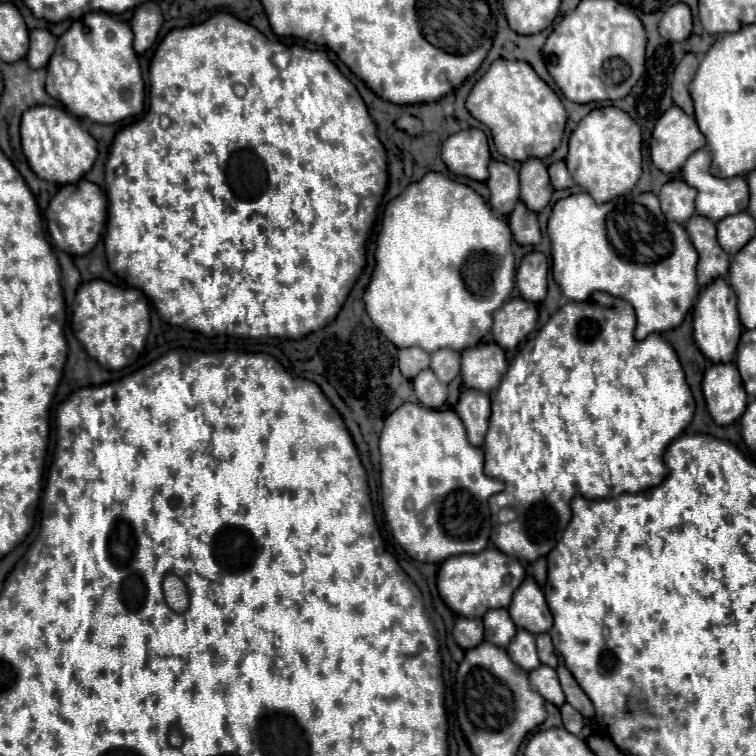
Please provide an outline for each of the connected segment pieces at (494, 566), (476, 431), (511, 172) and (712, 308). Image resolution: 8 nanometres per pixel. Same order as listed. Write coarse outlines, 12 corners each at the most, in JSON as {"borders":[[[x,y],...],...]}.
{"borders":[[[493,546],[451,556],[437,574],[455,614],[507,608],[527,576]],[[465,388],[455,412],[469,442],[483,448],[491,418],[487,394]],[[489,164],[487,188],[495,214],[507,218],[519,202],[517,170]],[[723,278],[703,288],[693,336],[715,364],[731,362],[743,324]]]}

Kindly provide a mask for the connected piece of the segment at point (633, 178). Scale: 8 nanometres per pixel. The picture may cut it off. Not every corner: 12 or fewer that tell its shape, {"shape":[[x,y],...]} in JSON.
{"shape":[[595,108],[565,164],[597,204],[641,176],[641,128]]}

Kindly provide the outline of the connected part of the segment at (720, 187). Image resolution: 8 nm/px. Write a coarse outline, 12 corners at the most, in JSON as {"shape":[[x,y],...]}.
{"shape":[[693,152],[683,180],[697,190],[697,214],[719,222],[745,212],[743,176],[717,178],[709,152]]}

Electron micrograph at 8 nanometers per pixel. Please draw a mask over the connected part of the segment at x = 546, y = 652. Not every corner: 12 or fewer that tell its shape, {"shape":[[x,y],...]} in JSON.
{"shape":[[549,634],[537,636],[541,664],[557,668],[559,660]]}

